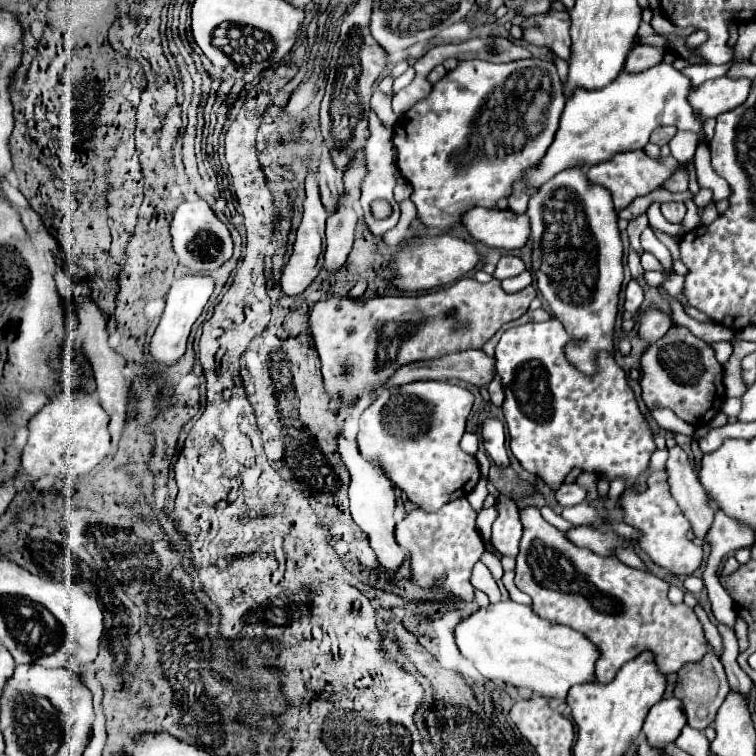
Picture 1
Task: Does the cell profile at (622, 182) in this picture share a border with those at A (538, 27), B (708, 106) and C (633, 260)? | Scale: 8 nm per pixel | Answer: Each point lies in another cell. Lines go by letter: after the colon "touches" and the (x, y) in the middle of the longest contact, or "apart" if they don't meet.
A: apart
B: apart
C: apart

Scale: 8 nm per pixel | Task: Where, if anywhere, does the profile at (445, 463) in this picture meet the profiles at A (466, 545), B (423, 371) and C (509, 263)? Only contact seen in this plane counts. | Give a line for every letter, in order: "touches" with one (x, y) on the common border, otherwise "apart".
A: touches (441, 507)
B: touches (419, 380)
C: apart

